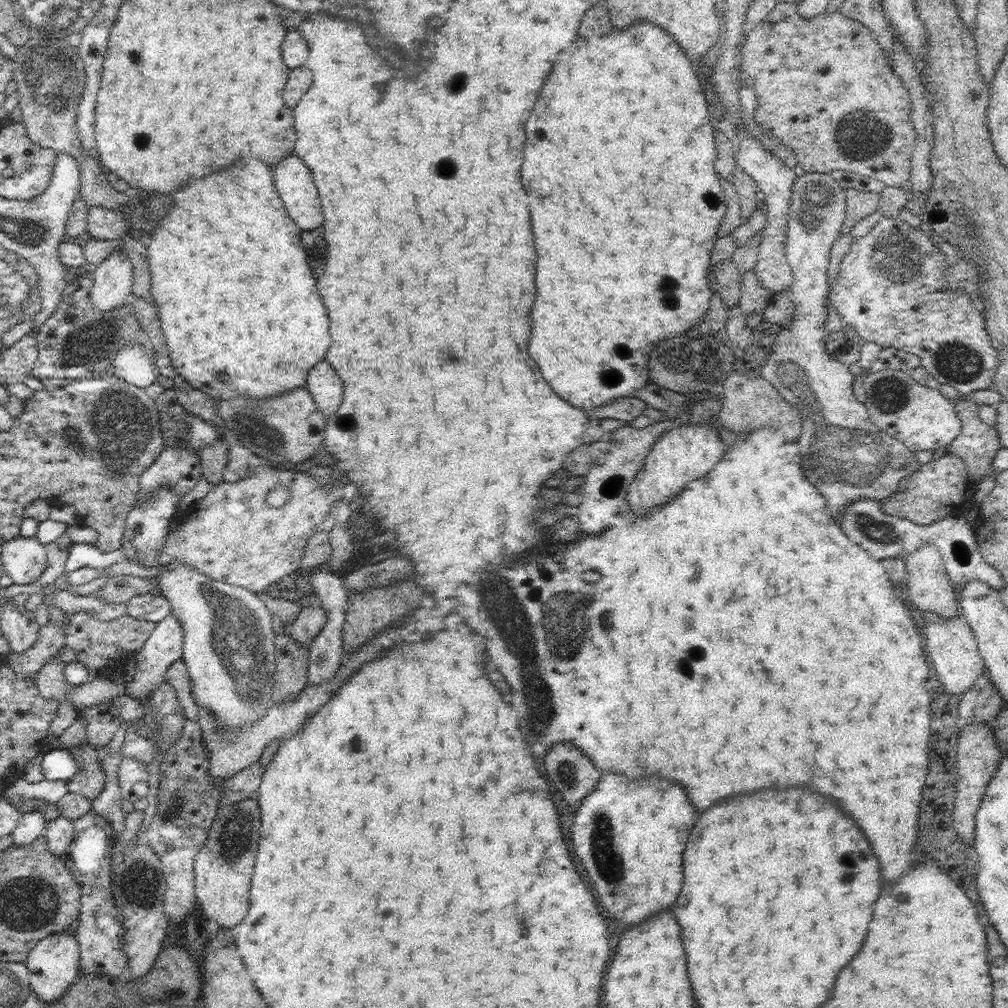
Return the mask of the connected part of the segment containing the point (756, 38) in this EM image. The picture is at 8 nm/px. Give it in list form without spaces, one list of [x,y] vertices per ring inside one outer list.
[[[778,2],[766,18],[758,23],[758,26],[750,31],[748,40],[741,54],[741,73],[744,77],[753,80],[753,89],[756,93],[755,111],[753,119],[756,124],[781,144],[787,146],[796,158],[797,165],[805,173],[829,174],[832,170],[850,170],[864,176],[878,178],[887,187],[901,187],[909,183],[911,179],[911,158],[915,149],[917,137],[914,125],[911,121],[911,96],[904,83],[893,71],[892,64],[886,58],[885,50],[876,42],[875,36],[869,28],[859,23],[859,20],[848,18],[841,10],[836,9],[832,13],[823,12],[814,18],[803,18],[798,10],[799,2]]]

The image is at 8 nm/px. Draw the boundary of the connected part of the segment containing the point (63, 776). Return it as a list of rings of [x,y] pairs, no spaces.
[[[52,749],[44,754],[41,772],[46,780],[66,780],[69,782],[79,772],[79,762],[68,749]]]

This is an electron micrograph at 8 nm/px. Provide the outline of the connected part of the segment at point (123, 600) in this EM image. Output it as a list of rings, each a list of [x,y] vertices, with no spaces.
[[[113,576],[106,580],[95,595],[108,604],[127,604],[133,596],[143,595],[156,589],[158,583],[156,577]]]

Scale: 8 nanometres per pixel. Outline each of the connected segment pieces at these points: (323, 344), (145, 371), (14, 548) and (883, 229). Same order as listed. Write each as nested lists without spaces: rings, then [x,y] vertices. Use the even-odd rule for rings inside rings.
[[[242,158],[226,170],[206,176],[194,184],[188,184],[180,192],[176,192],[176,200],[170,208],[170,214],[147,237],[147,257],[151,272],[150,292],[157,306],[157,314],[161,329],[167,342],[167,349],[175,371],[194,388],[211,396],[212,400],[232,400],[237,396],[251,396],[251,398],[269,398],[290,392],[295,388],[307,386],[308,370],[314,368],[330,348],[330,330],[328,330],[328,314],[322,304],[322,296],[316,290],[314,274],[308,266],[304,243],[300,234],[301,228],[288,215],[280,194],[276,191],[273,179],[273,168],[266,168],[264,162],[256,158]]]
[[[140,343],[124,345],[111,362],[115,378],[120,377],[138,388],[148,388],[157,381],[159,370]]]
[[[16,536],[5,540],[1,561],[5,574],[14,584],[32,584],[47,567],[46,547],[34,537]]]
[[[882,216],[881,220],[870,230],[870,233],[860,238],[860,240],[852,242],[849,252],[840,263],[839,277],[834,281],[834,284],[829,287],[829,301],[832,302],[832,306],[838,310],[843,325],[852,325],[854,330],[860,335],[860,338],[863,338],[865,341],[875,342],[878,346],[883,348],[894,347],[914,353],[916,356],[920,357],[921,366],[930,374],[931,381],[935,384],[952,385],[958,390],[961,397],[969,397],[972,392],[993,387],[993,376],[999,367],[999,358],[997,356],[997,350],[993,347],[990,335],[985,329],[983,310],[978,307],[977,301],[972,301],[974,295],[970,295],[964,286],[961,286],[957,292],[952,292],[949,286],[947,286],[945,274],[949,267],[947,264],[950,262],[948,258],[949,257],[944,255],[941,250],[936,248],[929,236],[928,230],[924,230],[922,225],[918,228],[910,227],[908,222],[903,222],[897,217],[890,219]]]

